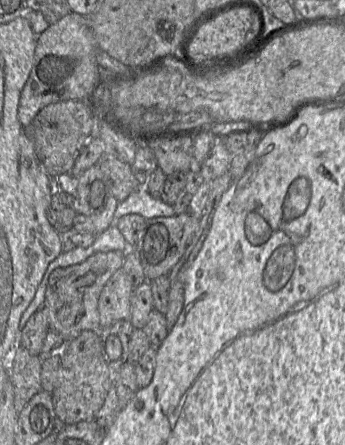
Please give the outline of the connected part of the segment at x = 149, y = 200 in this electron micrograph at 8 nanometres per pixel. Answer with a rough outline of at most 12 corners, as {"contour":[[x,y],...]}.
{"contour":[[139,186],[118,203],[114,222],[128,214],[144,219],[175,215],[171,205]]}

